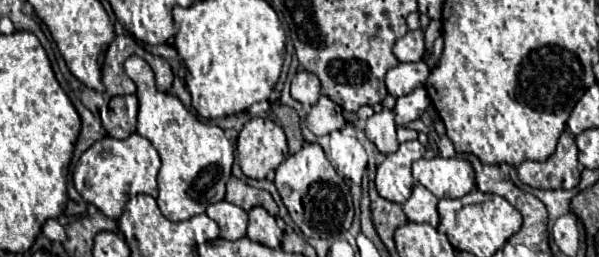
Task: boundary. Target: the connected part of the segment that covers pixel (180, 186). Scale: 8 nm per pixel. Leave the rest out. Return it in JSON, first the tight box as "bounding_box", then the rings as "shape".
{"bounding_box":[124,55,234,221],"shape":[[[138,55],[124,63],[128,77],[136,83],[136,97],[140,101],[136,131],[146,137],[160,153],[162,167],[158,173],[158,207],[170,221],[186,221],[206,211],[214,201],[224,199],[226,183],[234,161],[234,147],[224,131],[214,123],[204,123],[190,115],[178,97],[160,93],[154,85],[154,73]]]}

